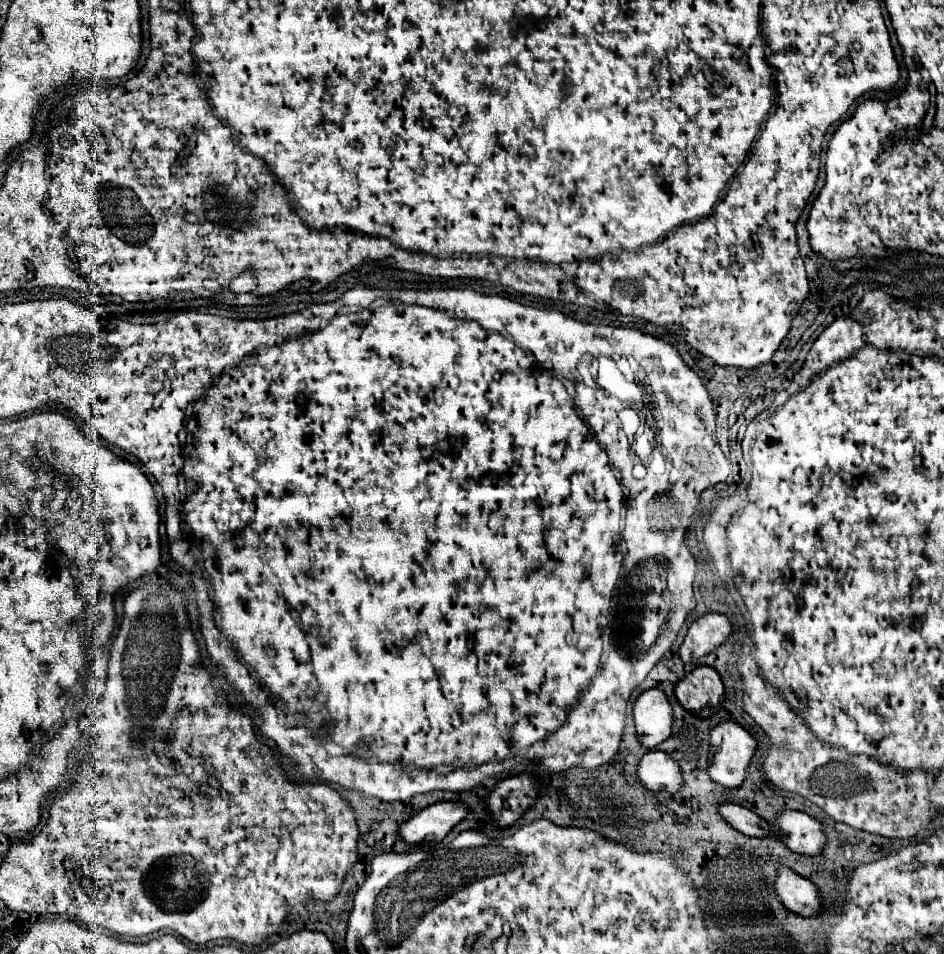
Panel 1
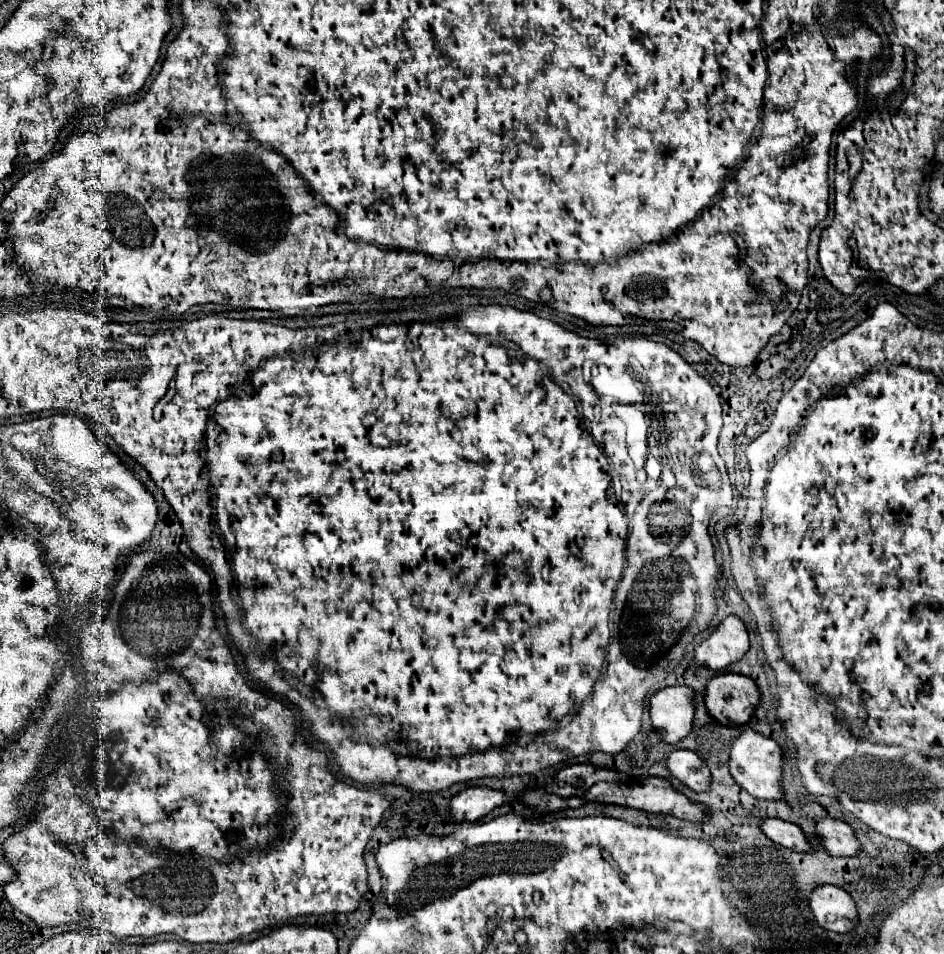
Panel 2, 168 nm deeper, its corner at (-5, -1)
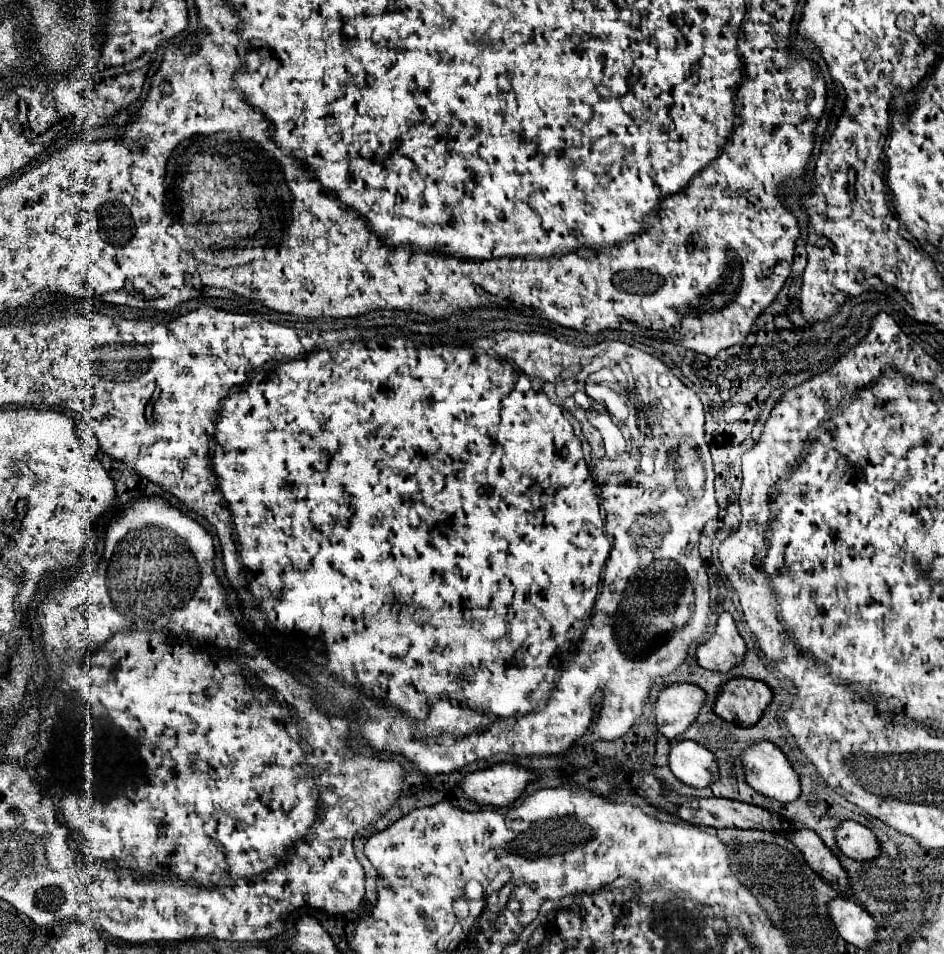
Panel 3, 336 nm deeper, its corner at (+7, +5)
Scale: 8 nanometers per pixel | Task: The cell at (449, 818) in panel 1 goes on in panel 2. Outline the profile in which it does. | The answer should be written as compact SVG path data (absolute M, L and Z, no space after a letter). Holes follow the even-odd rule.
M468 787L450 801L450 817L454 821L478 821L492 809L510 801L510 793L488 787Z

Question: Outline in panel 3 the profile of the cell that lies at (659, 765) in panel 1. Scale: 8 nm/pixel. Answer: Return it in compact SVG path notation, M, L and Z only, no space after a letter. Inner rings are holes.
M694 741L674 743L668 755L672 773L692 787L706 787L716 779L716 759Z

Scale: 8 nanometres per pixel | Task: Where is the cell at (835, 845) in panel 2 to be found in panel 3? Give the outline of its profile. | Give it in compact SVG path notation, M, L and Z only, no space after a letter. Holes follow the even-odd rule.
M840 821L834 829L834 837L840 851L850 859L874 859L880 855L876 835L856 821Z

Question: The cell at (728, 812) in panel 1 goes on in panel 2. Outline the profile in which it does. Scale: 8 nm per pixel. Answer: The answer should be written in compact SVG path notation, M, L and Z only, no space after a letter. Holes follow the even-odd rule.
M764 819L762 827L764 827L762 831L766 833L766 837L782 847L788 847L798 853L812 851L812 845L808 843L804 831L794 823L788 823L782 819Z

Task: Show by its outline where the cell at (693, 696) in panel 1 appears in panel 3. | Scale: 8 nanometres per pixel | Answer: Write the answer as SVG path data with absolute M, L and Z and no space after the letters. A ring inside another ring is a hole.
M734 677L722 685L712 711L730 723L754 725L770 699L772 691L766 683L746 677Z

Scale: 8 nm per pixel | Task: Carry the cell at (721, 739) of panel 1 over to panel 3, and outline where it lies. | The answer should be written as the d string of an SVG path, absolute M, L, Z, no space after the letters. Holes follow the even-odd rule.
M758 741L740 753L746 785L758 793L790 803L800 795L800 781L784 753L770 741Z

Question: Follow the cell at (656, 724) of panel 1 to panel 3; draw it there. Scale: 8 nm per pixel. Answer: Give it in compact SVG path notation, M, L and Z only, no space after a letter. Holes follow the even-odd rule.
M672 683L664 687L654 701L656 729L664 737L674 739L698 717L704 697L706 693L690 683Z

